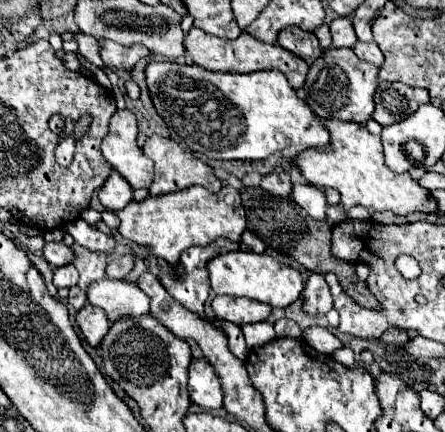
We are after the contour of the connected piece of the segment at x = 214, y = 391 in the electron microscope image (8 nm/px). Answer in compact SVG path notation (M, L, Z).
M193 359L189 367L189 397L195 405L213 411L223 407L223 391L215 367L205 359Z

